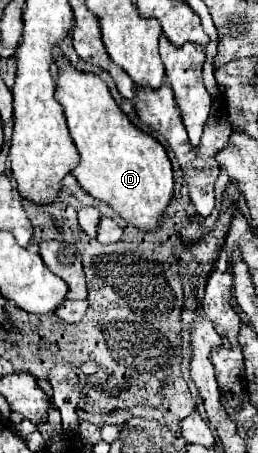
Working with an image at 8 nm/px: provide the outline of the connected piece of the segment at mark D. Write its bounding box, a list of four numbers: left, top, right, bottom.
[54,50,174,232]

